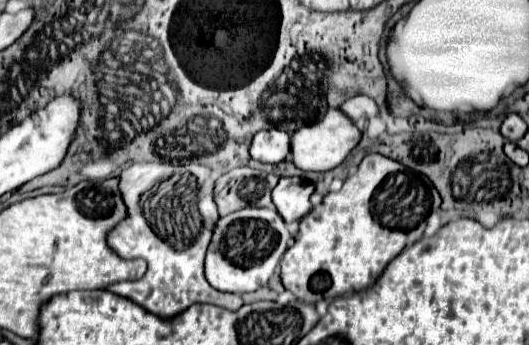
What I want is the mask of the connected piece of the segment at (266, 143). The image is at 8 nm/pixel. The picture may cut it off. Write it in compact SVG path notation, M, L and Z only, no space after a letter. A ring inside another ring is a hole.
M282 129L260 131L254 135L250 155L260 163L282 163L290 155L290 135Z

